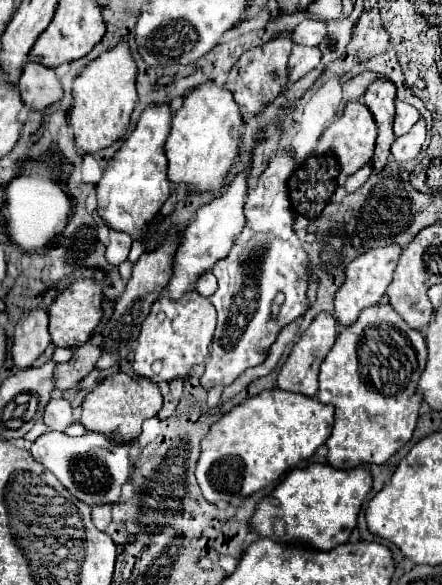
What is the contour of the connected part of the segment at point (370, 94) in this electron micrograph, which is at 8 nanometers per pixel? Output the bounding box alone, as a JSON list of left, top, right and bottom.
[364,78,396,172]

